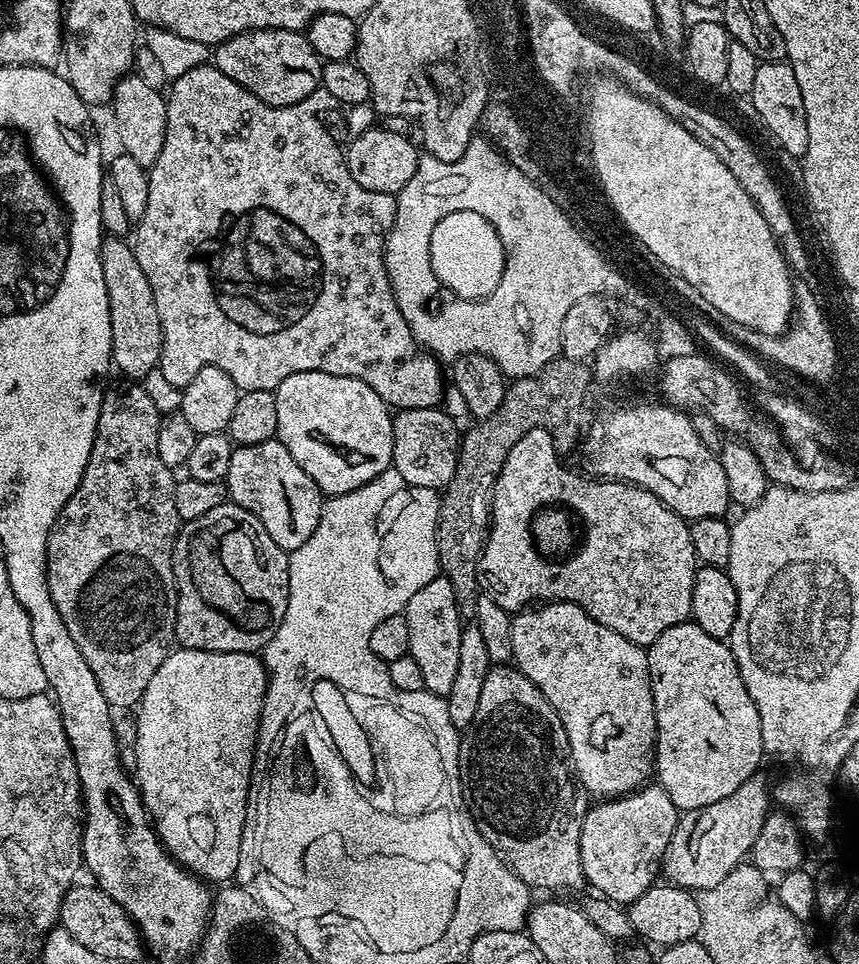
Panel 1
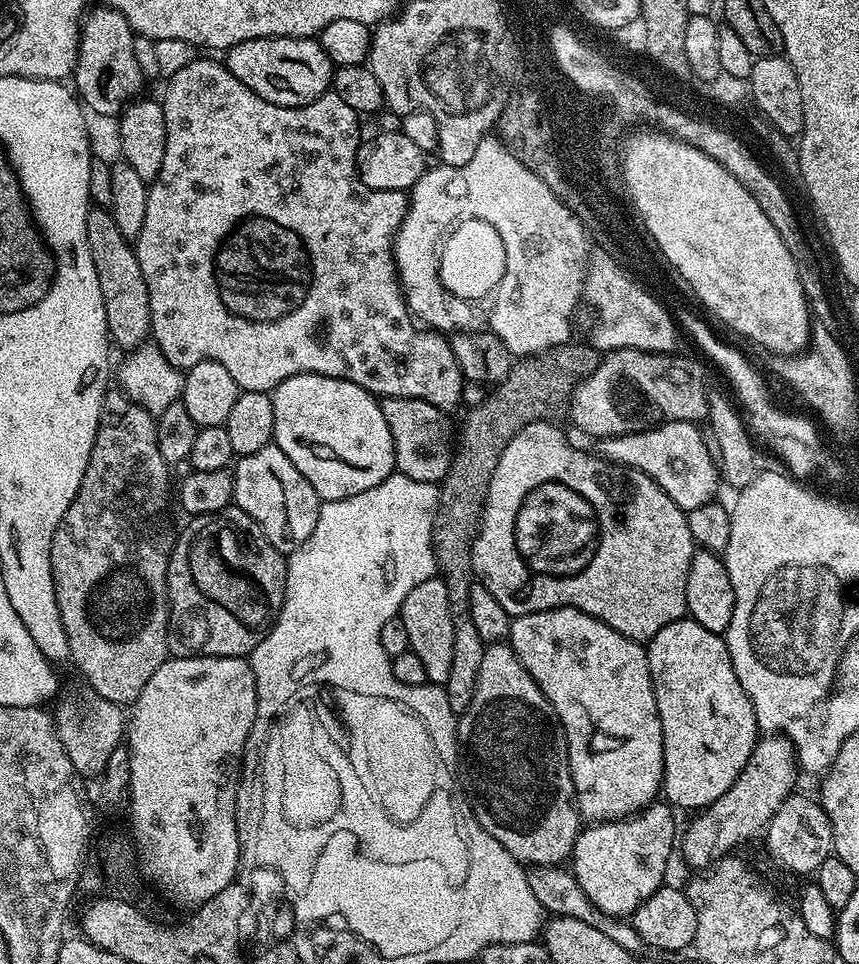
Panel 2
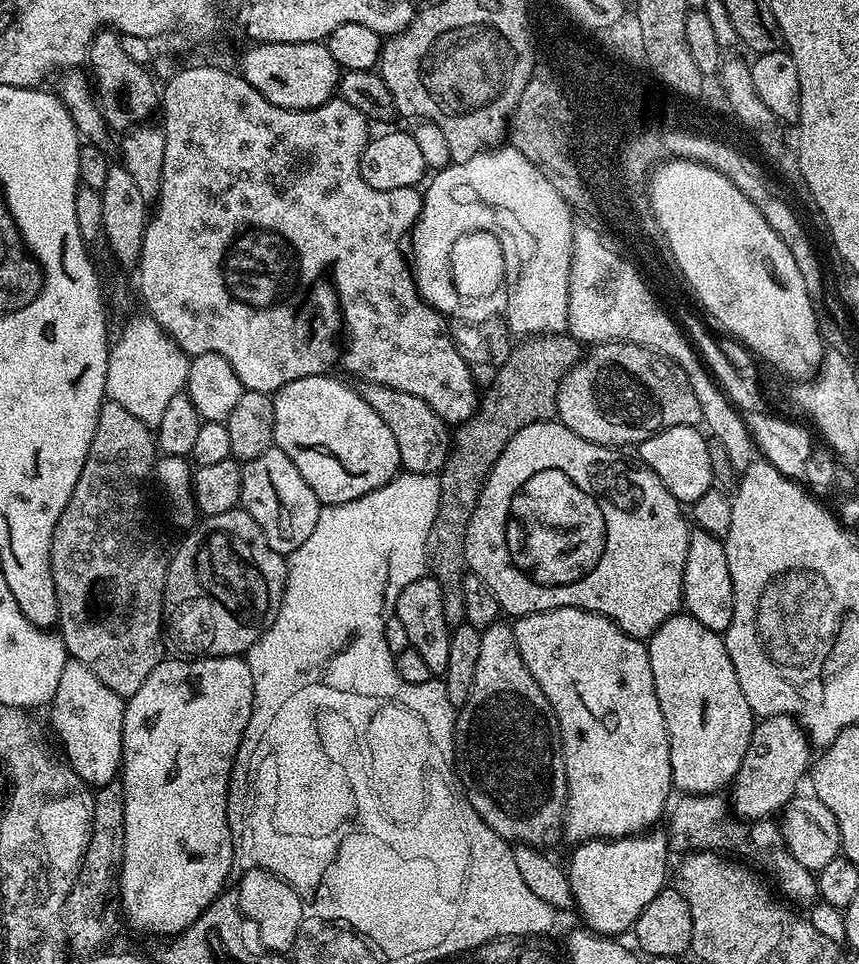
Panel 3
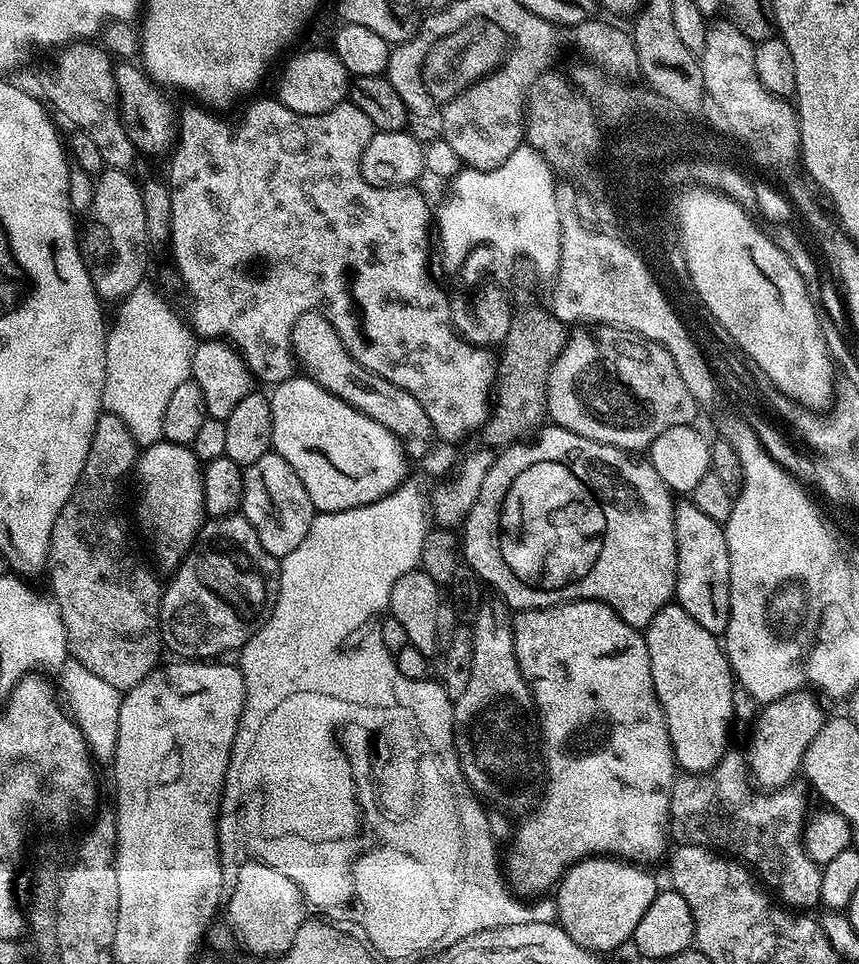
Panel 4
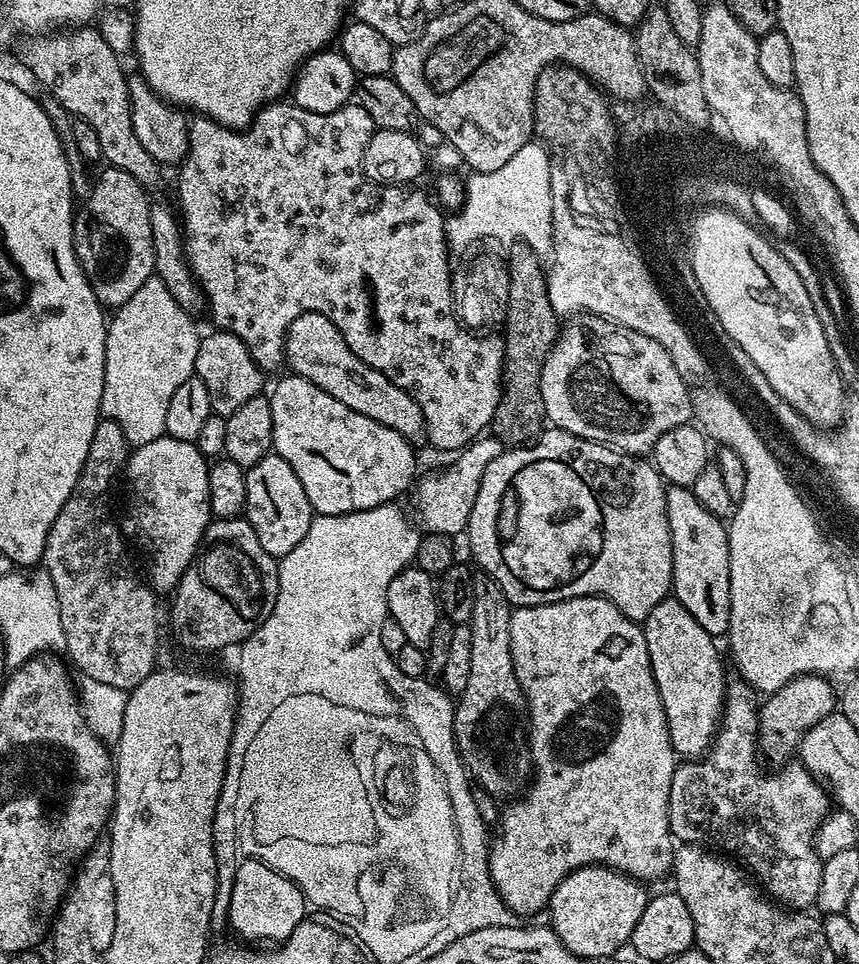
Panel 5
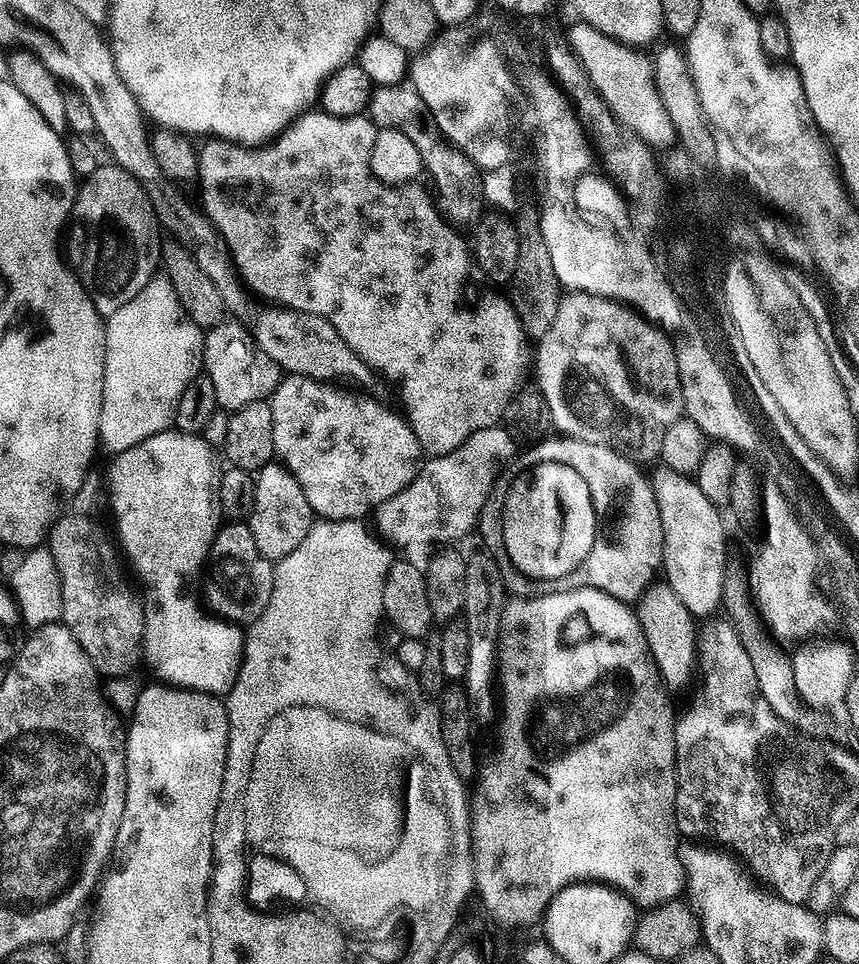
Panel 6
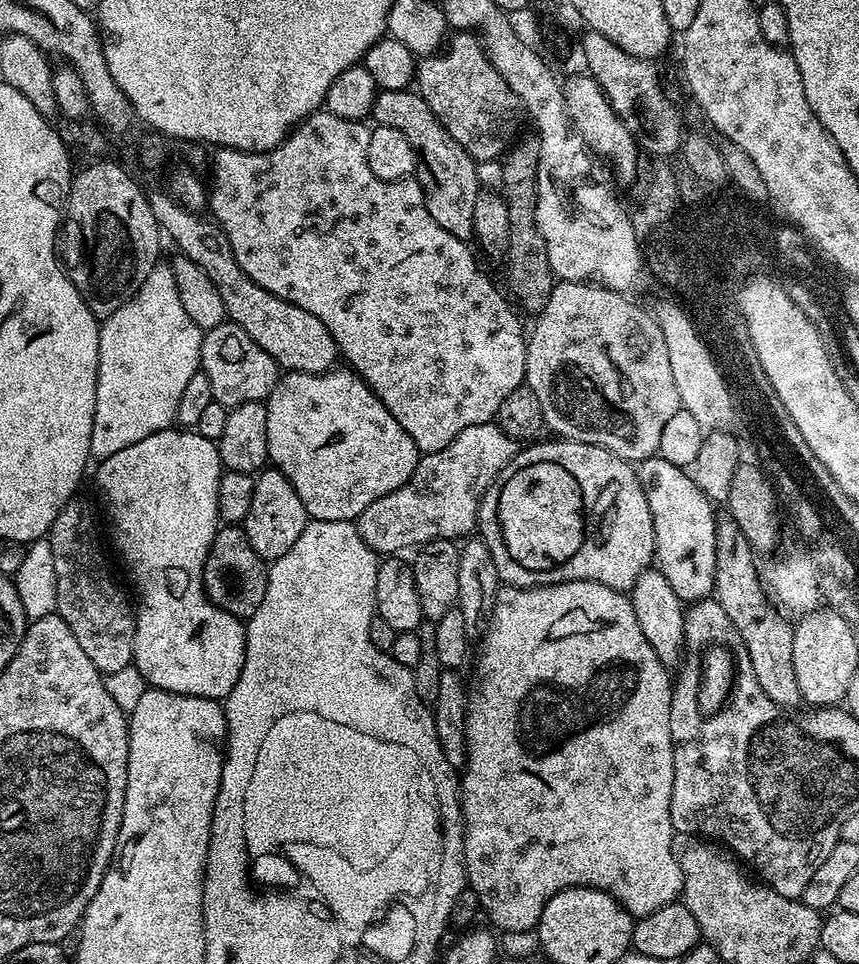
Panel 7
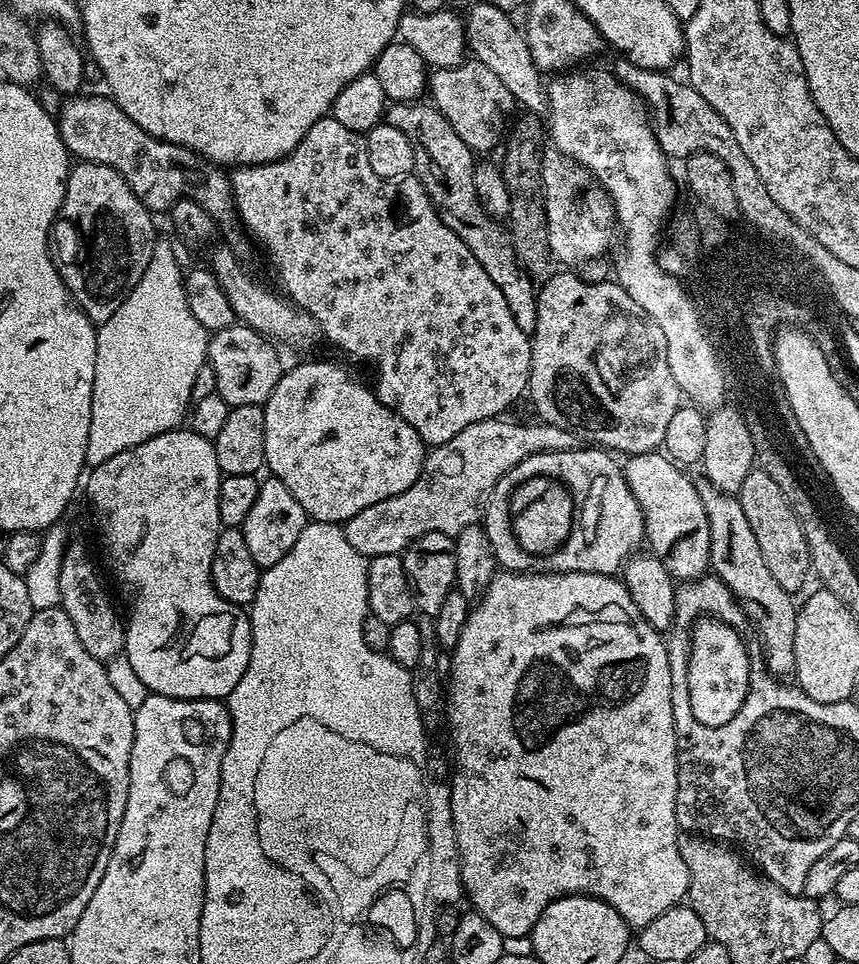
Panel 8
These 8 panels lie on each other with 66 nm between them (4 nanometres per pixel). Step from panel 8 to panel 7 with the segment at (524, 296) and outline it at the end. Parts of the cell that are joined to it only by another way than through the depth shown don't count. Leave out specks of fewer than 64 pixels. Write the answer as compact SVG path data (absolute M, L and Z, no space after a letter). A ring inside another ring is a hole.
M408 88L377 91L371 119L376 120L379 126L390 126L410 138L410 146L414 146L419 163L423 167L425 164L432 175L422 184L430 216L434 222L438 222L438 226L442 226L442 230L452 232L459 240L467 241L473 235L475 198L482 187L482 181L476 177L477 161L445 130L419 91Z

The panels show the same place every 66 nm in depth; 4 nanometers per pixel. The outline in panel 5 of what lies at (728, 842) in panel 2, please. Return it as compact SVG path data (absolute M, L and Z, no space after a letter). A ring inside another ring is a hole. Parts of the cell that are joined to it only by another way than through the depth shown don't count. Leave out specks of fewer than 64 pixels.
M799 676L791 680L789 684L783 684L781 688L765 699L768 700L765 704L759 705L760 735L758 737L758 748L763 755L765 752L776 763L773 765L780 766L791 761L794 753L800 747L800 739L818 722L822 722L826 717L833 715L838 704L838 696L835 691L832 693L831 687L833 688L833 685L823 676Z

